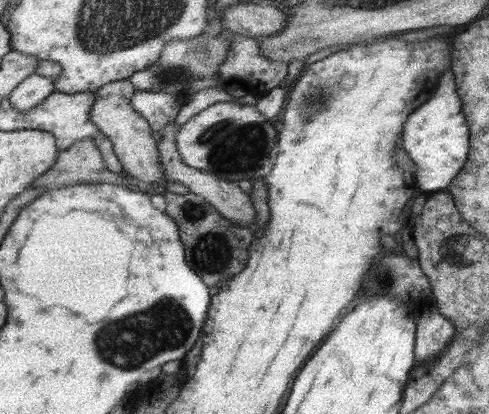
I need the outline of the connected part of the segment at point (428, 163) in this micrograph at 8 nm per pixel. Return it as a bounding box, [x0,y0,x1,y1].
[402,70,468,194]

